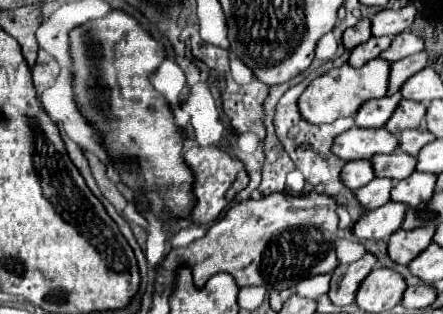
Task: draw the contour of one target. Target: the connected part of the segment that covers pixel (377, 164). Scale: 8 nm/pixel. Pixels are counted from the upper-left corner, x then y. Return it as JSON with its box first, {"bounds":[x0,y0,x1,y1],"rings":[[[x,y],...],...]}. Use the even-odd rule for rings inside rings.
{"bounds":[371,151,417,181],"rings":[[[393,151],[389,155],[373,155],[371,165],[375,171],[375,177],[387,177],[393,181],[401,181],[409,177],[415,171],[417,159],[411,155],[405,155],[403,151]]]}

